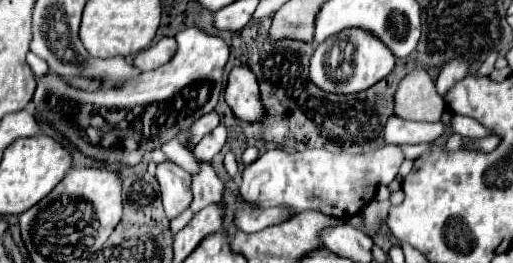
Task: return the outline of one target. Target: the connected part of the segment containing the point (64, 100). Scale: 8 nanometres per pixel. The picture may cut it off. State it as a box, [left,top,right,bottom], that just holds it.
[35,27,231,165]

